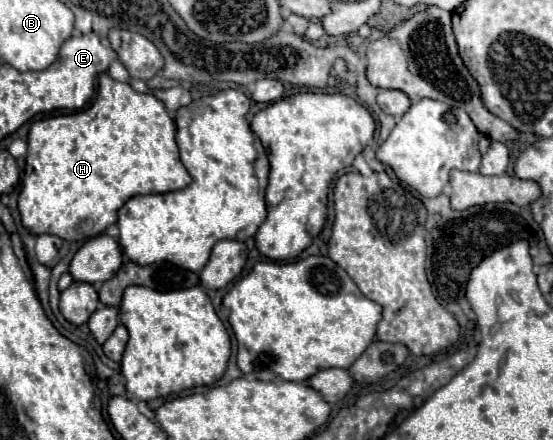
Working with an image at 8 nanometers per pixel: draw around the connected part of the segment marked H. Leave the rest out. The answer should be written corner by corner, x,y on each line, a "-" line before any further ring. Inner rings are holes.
108,73
98,77
96,101
76,113
34,121
28,133
28,155
18,197
24,227
32,235
56,235
68,242
84,242
116,223
118,211
134,195
168,193
184,189
192,179
180,161
174,141
176,125
170,113
150,93
138,93
128,83
114,81

